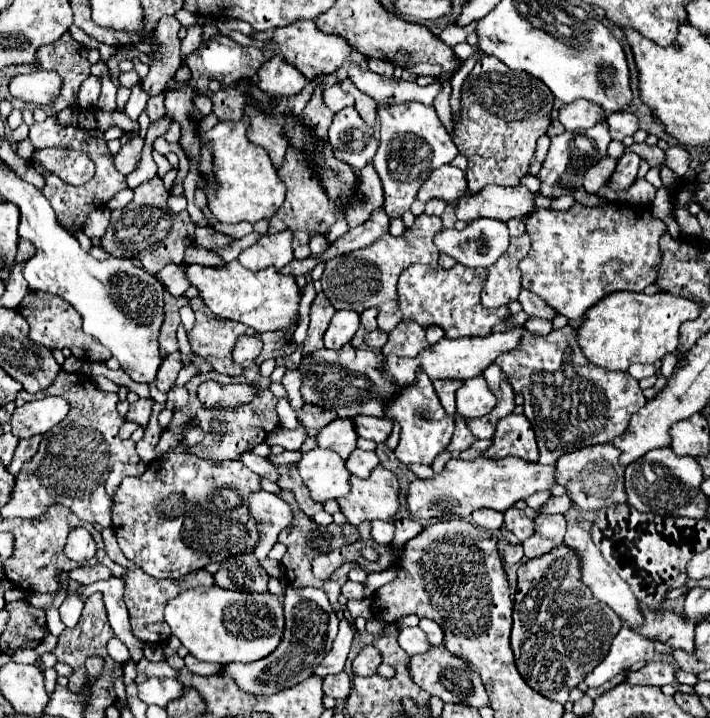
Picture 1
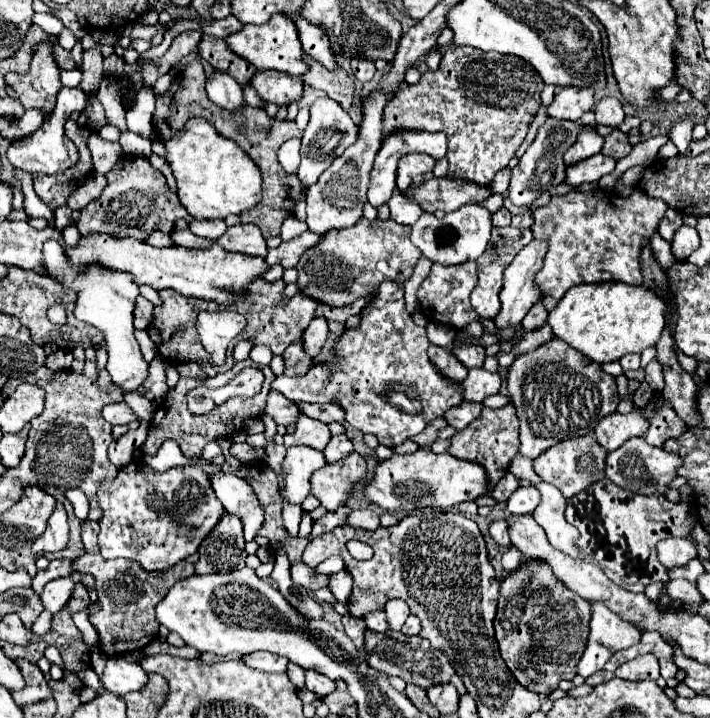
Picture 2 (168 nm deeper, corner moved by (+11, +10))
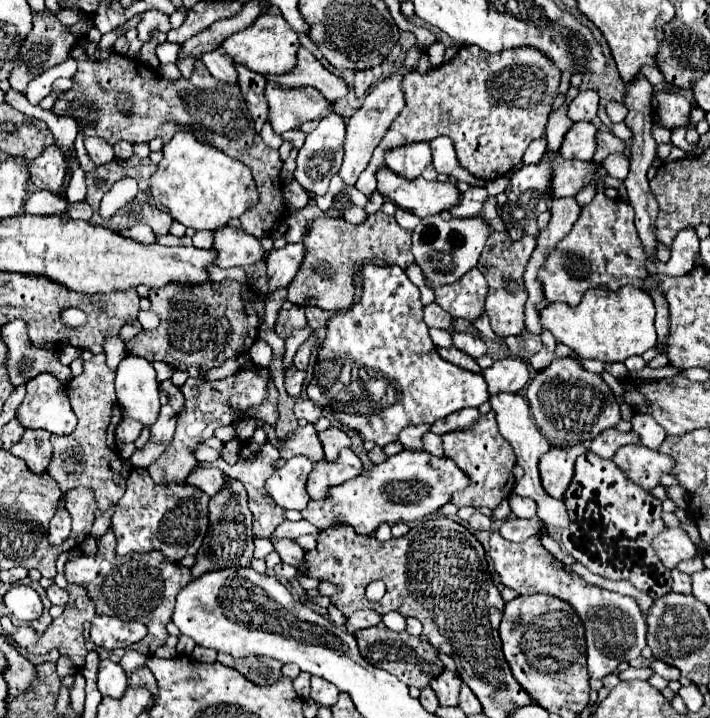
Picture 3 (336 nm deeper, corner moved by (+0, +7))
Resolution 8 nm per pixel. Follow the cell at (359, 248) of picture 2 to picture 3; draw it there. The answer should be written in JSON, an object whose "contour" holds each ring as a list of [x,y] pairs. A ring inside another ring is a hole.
{"contour":[[[385,212],[371,214],[365,224],[351,224],[343,218],[319,218],[311,224],[303,242],[307,244],[307,256],[303,258],[295,280],[287,286],[287,300],[297,306],[317,306],[331,312],[343,312],[353,304],[353,280],[361,266],[377,258],[401,266],[403,270],[415,264],[411,254],[411,230],[403,230],[397,220]]]}

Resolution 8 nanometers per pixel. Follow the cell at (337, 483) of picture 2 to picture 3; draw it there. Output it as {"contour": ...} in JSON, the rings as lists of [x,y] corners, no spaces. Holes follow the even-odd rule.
{"contour":[[[345,448],[335,462],[317,462],[315,472],[311,472],[307,480],[307,492],[313,500],[323,500],[329,496],[329,488],[339,486],[363,472],[363,464],[359,456],[351,450]]]}

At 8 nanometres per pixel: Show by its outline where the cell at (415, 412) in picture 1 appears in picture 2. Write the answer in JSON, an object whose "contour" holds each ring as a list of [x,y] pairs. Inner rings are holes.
{"contour":[[[384,281],[374,299],[362,307],[360,323],[352,329],[346,329],[338,341],[334,343],[332,351],[340,363],[328,367],[324,363],[316,363],[304,377],[286,377],[280,375],[272,381],[272,389],[280,391],[290,401],[304,401],[304,403],[338,403],[346,411],[346,423],[362,433],[372,433],[378,437],[380,445],[394,447],[410,439],[412,435],[420,433],[432,419],[442,417],[448,409],[462,403],[460,385],[448,381],[428,359],[426,349],[430,341],[426,337],[426,329],[418,327],[412,321],[412,315],[404,307],[404,287],[396,281]]]}

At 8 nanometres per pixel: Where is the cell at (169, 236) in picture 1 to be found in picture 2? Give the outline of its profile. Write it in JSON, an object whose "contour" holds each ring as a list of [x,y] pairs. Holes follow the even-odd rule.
{"contour":[[[120,157],[120,161],[106,173],[108,185],[98,199],[90,201],[82,211],[76,227],[82,235],[108,233],[116,237],[136,237],[144,239],[152,231],[170,233],[174,229],[174,219],[188,215],[186,209],[178,205],[178,195],[170,191],[166,177],[154,169],[146,157]]]}

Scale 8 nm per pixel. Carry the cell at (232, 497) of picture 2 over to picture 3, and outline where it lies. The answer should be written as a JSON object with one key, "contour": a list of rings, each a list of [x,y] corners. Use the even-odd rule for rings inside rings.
{"contour":[[[195,468],[187,476],[187,484],[195,484],[197,488],[203,488],[209,496],[219,494],[227,486],[227,474],[221,472],[219,468]]]}

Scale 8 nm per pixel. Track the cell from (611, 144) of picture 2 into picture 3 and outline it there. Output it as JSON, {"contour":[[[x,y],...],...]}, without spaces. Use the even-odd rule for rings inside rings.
{"contour":[[[609,130],[599,132],[599,150],[595,152],[595,162],[603,162],[609,154],[623,154],[625,152],[625,142],[613,136]]]}

